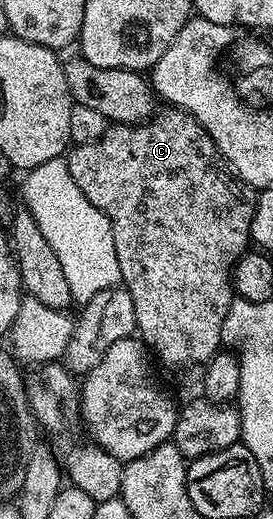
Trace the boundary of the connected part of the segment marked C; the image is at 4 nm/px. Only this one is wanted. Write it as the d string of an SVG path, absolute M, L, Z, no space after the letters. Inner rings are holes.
M172 106L166 107L164 110L166 112L158 111L148 122L109 126L98 140L76 145L68 153L67 163L71 170L71 178L75 178L75 186L79 186L79 190L83 190L87 199L96 208L101 209L103 215L111 222L111 230L115 238L115 254L119 258L119 270L121 271L120 283L131 294L131 300L135 302L136 331L139 333L140 339L150 353L156 359L158 356L167 367L178 368L181 372L189 372L192 368L204 369L205 365L209 363L209 359L216 356L222 347L223 322L235 299L233 267L237 265L237 259L245 255L251 244L251 222L257 205L257 192L238 180L232 171L226 170L220 163L217 165L209 161L218 159L217 149L214 148L207 130L203 130L203 126L199 126L199 122L190 112L183 112L180 108Z

